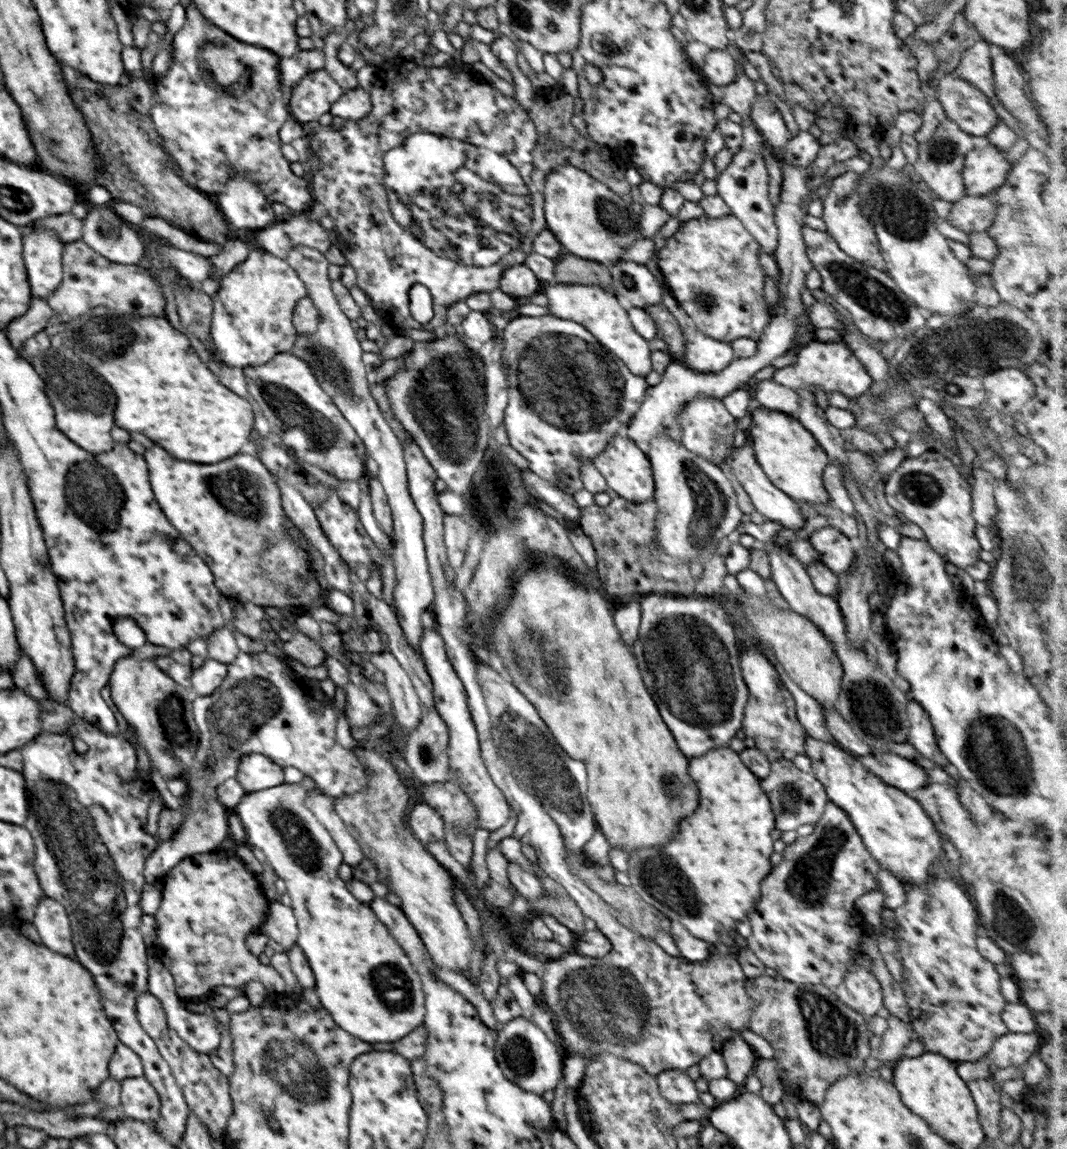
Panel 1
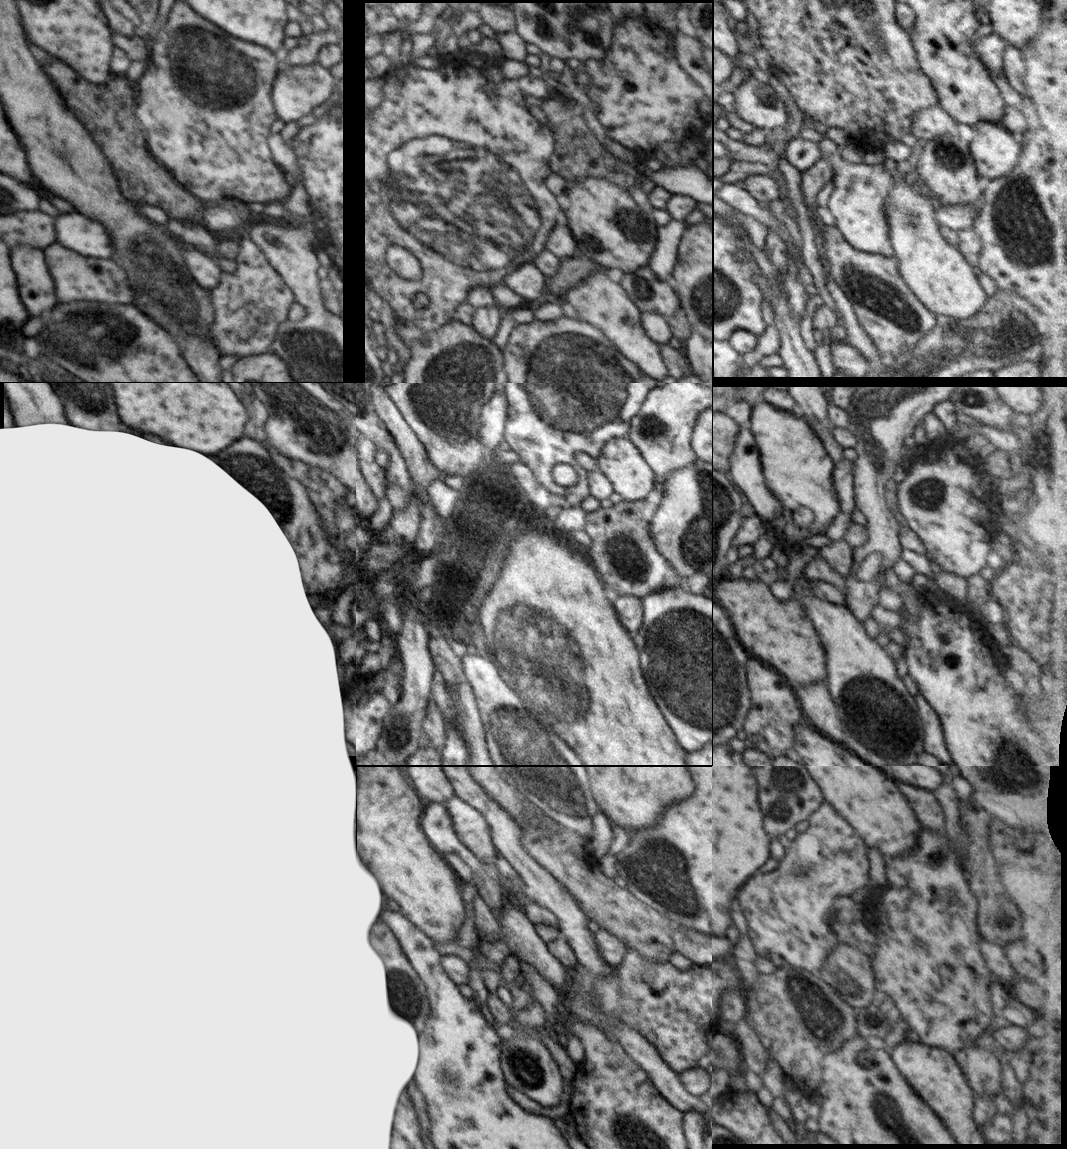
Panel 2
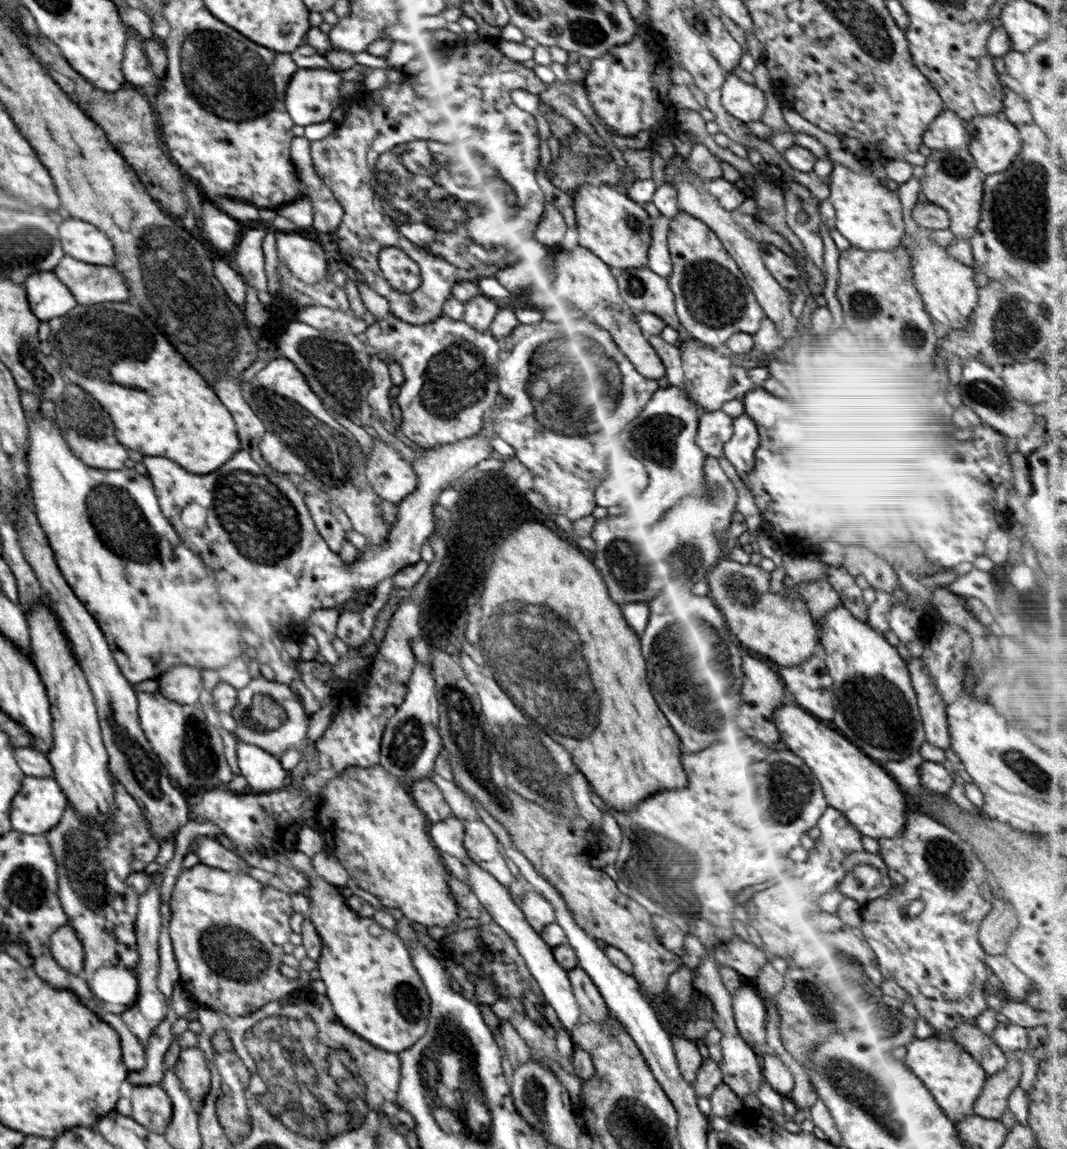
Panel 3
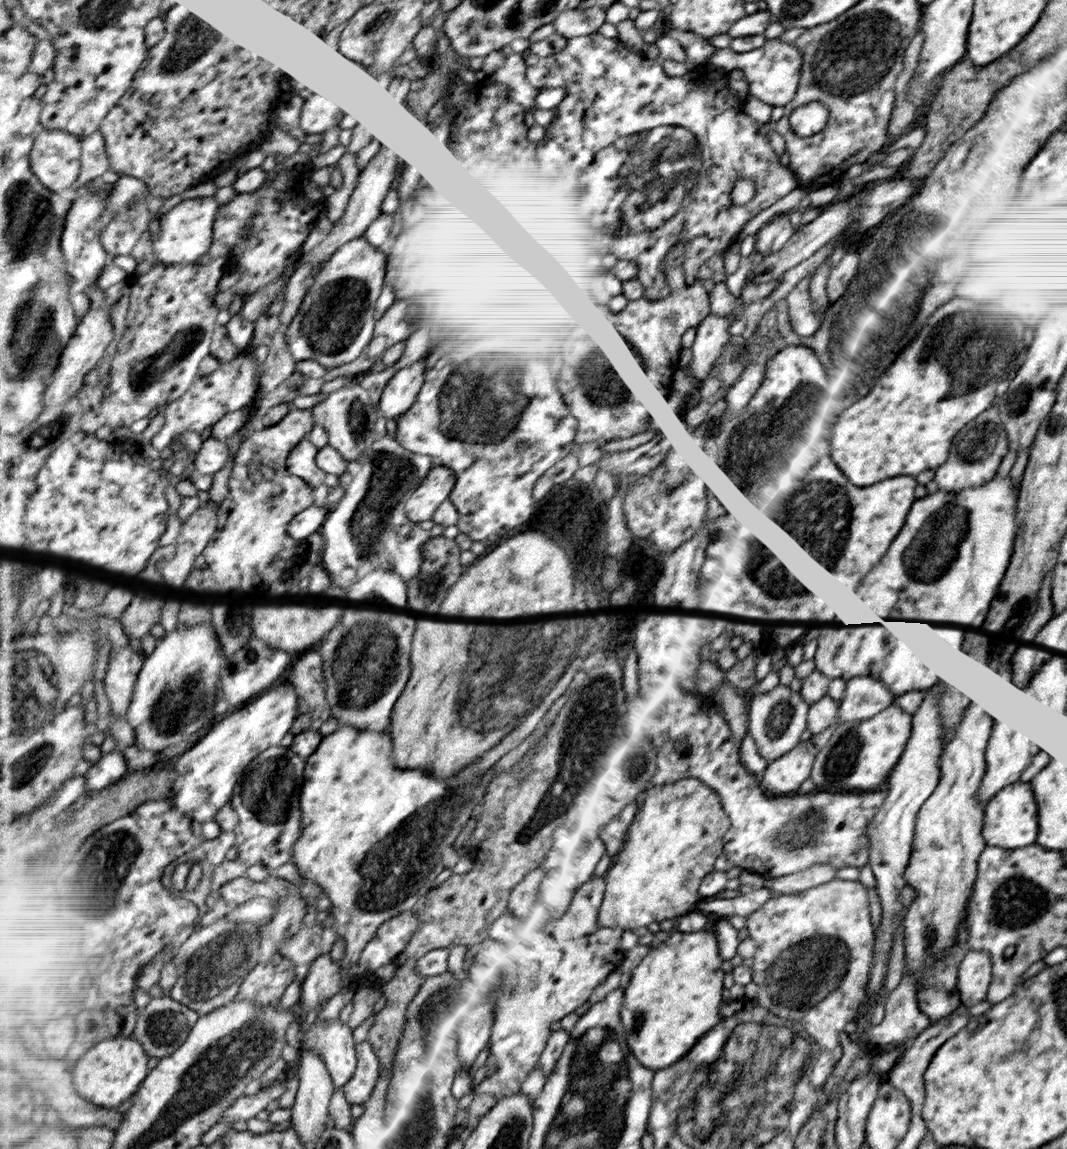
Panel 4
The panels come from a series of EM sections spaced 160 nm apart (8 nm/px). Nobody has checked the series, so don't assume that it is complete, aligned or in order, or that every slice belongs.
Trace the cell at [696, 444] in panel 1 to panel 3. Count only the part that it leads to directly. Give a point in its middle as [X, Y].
[715, 429]

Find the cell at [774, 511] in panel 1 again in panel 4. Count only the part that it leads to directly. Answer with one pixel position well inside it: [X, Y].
[302, 462]

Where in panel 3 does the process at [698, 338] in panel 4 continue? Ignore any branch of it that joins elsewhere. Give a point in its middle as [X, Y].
[380, 405]

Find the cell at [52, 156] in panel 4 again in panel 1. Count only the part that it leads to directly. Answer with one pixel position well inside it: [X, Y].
[985, 169]

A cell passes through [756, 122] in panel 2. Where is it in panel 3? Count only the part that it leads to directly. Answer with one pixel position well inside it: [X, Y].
[745, 101]

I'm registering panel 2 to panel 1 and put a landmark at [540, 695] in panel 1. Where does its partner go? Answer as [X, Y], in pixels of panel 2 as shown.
[540, 694]

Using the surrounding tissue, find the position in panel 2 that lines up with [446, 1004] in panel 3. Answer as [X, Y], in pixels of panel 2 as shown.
[445, 999]

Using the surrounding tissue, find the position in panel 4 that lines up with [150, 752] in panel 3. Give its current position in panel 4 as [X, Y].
[900, 761]

